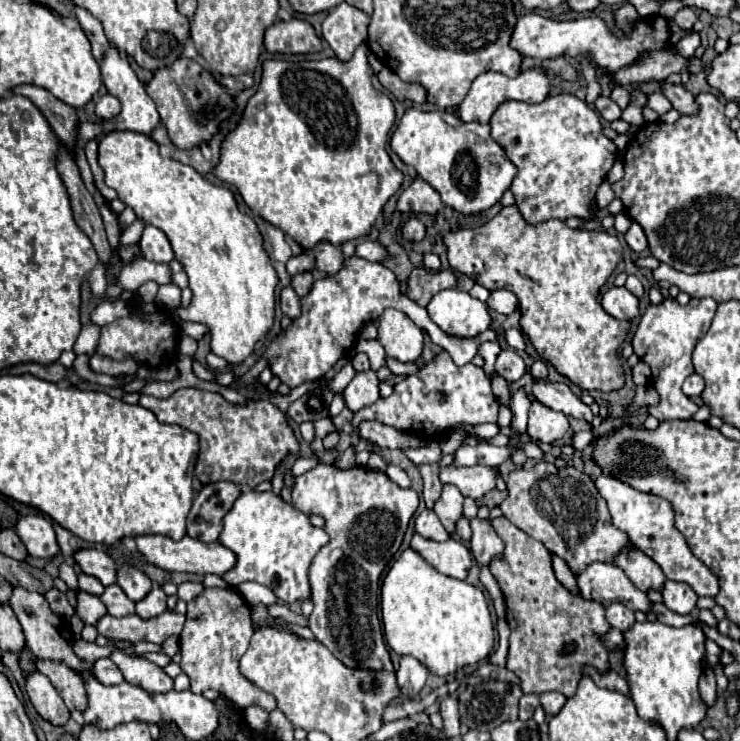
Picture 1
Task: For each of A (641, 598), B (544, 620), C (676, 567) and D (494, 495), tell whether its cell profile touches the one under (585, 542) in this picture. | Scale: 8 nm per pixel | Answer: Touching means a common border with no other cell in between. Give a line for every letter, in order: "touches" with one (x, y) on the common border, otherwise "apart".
A: touches (595, 562)
B: touches (528, 534)
C: touches (610, 515)
D: touches (506, 497)

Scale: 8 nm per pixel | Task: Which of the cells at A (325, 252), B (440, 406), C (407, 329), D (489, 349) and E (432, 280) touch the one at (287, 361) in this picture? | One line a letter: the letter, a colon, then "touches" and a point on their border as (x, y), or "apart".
A: touches (339, 270)
B: touches (452, 358)
C: touches (406, 316)
D: touches (483, 342)
E: touches (412, 299)

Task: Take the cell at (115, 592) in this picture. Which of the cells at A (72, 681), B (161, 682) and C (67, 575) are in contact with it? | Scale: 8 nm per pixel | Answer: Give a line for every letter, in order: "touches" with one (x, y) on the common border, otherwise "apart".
A: apart
B: apart
C: apart

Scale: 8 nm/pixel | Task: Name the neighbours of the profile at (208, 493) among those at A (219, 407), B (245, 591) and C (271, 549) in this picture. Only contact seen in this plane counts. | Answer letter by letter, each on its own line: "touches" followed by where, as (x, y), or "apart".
A: touches (224, 480)
B: apart
C: touches (226, 513)

